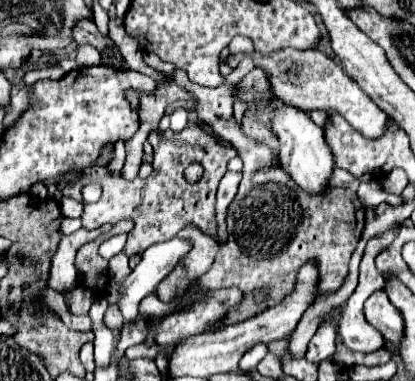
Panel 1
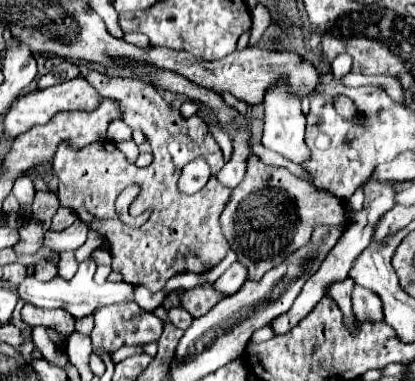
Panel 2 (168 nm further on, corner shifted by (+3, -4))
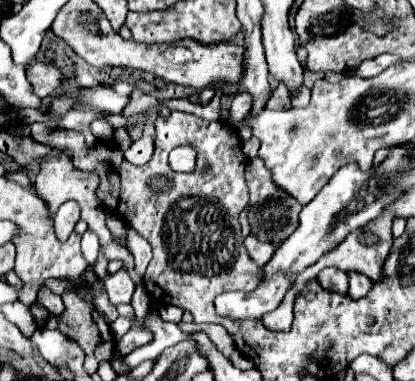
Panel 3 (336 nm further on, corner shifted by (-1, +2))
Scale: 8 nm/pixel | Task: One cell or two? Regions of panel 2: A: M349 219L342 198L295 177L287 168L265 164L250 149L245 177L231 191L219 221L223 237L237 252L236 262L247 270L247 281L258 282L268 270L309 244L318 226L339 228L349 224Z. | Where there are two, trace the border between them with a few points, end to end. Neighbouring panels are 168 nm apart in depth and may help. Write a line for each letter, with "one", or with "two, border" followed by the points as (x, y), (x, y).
A: one

